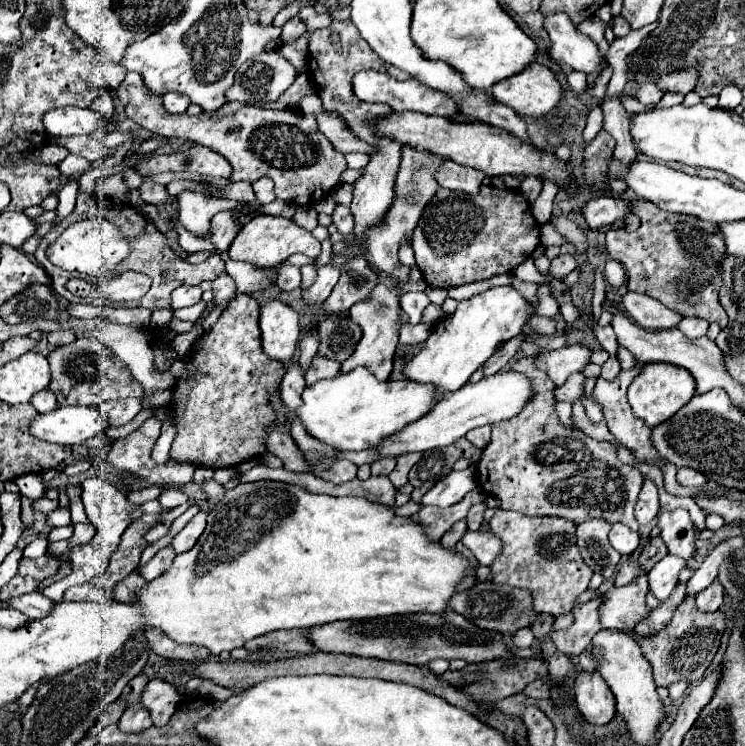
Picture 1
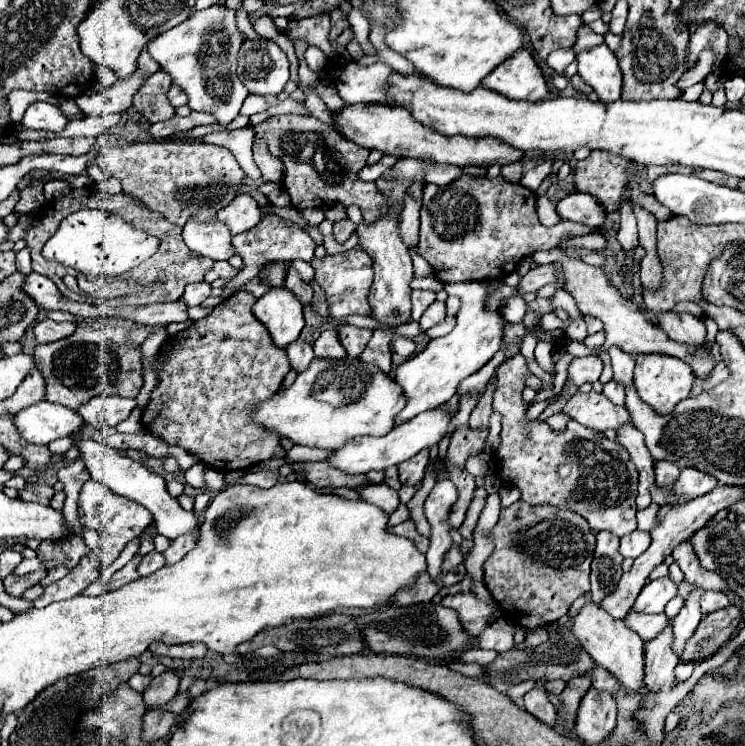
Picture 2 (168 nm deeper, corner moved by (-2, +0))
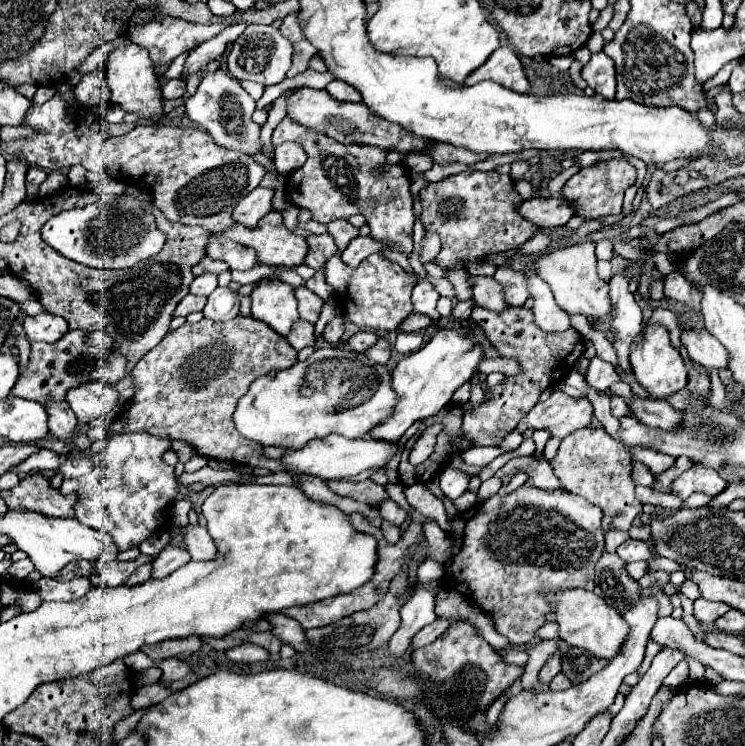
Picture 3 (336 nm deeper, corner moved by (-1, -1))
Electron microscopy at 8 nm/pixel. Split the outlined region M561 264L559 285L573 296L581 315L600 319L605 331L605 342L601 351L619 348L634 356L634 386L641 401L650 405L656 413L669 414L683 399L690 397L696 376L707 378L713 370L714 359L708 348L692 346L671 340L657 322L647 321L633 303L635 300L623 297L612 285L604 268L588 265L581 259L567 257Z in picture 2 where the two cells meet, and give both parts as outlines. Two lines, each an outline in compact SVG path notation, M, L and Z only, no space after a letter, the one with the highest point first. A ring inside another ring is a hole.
M570 257L560 264L559 285L569 292L570 296L573 296L581 315L591 315L591 317L600 319L604 324L602 330L605 331L605 342L600 346L601 351L609 352L612 348L619 348L622 352L632 354L632 356L662 353L662 355L670 355L686 361L698 377L707 378L711 373L714 359L708 348L692 348L692 346L671 340L663 329L658 328L657 322L651 323L643 317L643 313L633 303L635 300L625 299L622 293L619 293L619 290L612 285L612 281L608 279L604 268L594 267L581 259Z
M647 353L634 356L634 386L641 401L650 405L656 413L669 414L683 399L690 397L696 377L686 361L662 353Z

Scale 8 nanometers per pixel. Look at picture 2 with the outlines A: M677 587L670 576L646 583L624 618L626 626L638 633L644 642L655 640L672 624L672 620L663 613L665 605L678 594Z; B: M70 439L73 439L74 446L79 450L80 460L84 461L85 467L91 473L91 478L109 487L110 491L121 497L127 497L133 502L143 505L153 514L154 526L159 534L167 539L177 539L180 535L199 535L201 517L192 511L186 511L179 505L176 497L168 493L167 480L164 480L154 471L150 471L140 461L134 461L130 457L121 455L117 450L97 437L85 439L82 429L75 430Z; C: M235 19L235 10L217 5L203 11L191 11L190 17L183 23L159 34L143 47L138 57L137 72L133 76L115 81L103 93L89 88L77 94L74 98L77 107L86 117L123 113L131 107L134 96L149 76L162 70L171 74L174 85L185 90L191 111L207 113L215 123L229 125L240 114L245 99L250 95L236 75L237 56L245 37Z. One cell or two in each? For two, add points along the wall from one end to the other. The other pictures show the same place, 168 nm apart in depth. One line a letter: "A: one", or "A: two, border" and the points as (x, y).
A: two, border (632, 611), (647, 613), (662, 614)
B: one
C: two, border (148, 44), (147, 52), (161, 69)

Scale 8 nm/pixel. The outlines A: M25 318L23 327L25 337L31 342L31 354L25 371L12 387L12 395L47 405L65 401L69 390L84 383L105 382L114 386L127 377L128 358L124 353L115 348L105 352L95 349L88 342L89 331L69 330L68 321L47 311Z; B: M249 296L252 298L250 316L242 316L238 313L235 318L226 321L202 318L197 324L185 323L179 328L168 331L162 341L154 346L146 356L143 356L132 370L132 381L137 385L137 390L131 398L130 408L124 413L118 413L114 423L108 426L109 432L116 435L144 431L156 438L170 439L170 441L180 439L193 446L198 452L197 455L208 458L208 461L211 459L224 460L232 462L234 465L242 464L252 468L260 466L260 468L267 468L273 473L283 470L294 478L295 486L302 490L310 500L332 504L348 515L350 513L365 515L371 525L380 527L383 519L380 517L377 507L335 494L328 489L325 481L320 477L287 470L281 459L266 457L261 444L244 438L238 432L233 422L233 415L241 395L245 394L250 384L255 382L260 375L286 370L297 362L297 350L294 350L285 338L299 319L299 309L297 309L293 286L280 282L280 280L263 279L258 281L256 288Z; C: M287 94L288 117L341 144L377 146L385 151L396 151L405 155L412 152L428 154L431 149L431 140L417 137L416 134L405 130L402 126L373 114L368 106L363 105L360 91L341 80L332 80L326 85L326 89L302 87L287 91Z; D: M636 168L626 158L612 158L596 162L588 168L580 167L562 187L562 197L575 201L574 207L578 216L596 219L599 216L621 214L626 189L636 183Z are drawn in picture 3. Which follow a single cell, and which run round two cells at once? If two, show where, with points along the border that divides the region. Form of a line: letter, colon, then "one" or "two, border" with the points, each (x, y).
A: two, border (69, 330), (51, 343), (45, 341), (31, 342)
B: two, border (250, 315), (263, 321), (284, 336)
C: two, border (324, 89), (335, 99), (361, 103)
D: one

